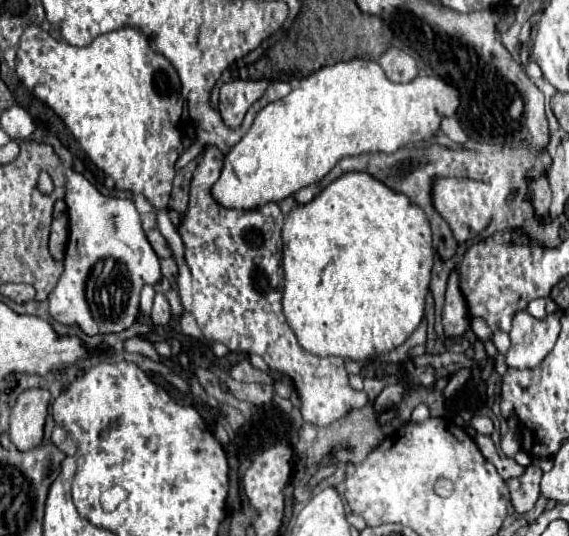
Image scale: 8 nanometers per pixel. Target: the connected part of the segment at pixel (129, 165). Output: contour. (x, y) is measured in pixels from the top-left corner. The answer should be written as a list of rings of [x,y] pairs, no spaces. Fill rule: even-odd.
[[[28,26],[18,44],[16,76],[42,102],[46,102],[70,128],[90,160],[112,176],[118,190],[130,190],[150,200],[158,214],[158,228],[178,262],[178,288],[182,304],[192,312],[190,270],[184,262],[184,244],[168,218],[168,200],[174,164],[184,152],[178,122],[182,114],[180,78],[176,68],[156,54],[134,28],[100,34],[84,48],[54,40],[46,30]]]

